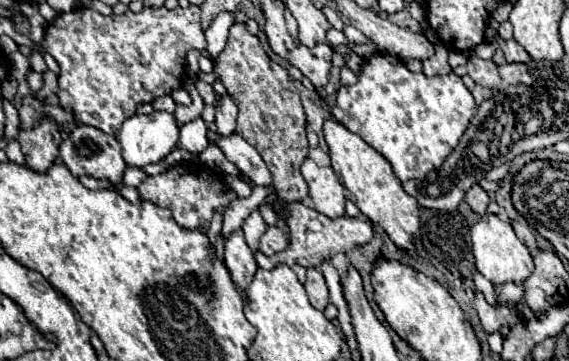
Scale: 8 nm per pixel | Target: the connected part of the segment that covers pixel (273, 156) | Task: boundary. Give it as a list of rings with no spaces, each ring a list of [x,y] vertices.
[[[239,21],[231,25],[227,47],[219,53],[213,73],[205,75],[200,72],[194,80],[205,79],[207,83],[213,83],[215,75],[223,81],[227,93],[239,107],[237,133],[259,151],[273,175],[273,191],[277,195],[273,211],[279,219],[285,221],[287,215],[283,211],[283,205],[303,201],[309,195],[309,187],[301,175],[301,163],[307,159],[309,143],[305,137],[305,113],[299,101],[299,91],[293,85],[287,69],[275,63],[265,53],[261,41],[251,35]]]

